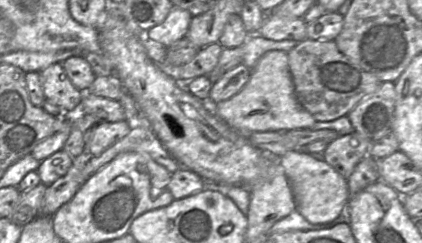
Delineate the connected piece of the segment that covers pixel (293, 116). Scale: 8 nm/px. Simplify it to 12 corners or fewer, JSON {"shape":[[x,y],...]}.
{"shape":[[266,52],[214,105],[235,130],[310,129],[287,52]]}

